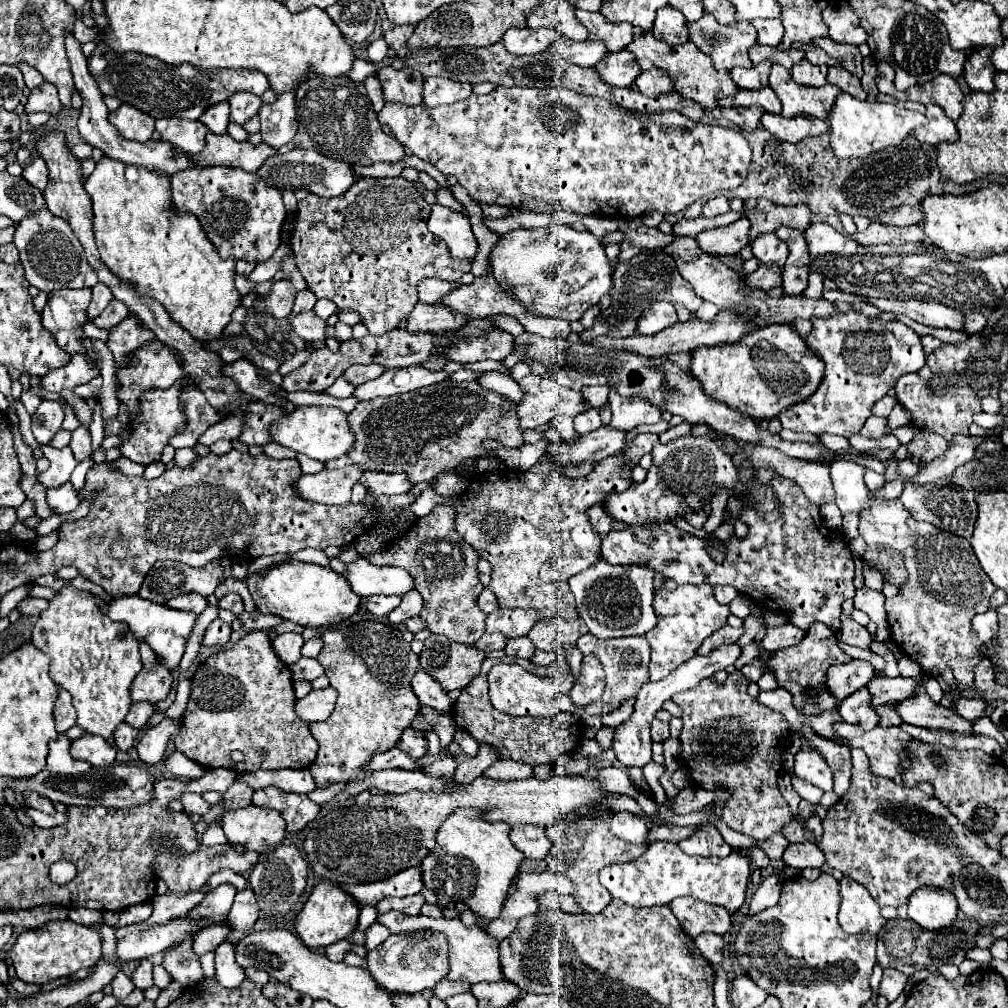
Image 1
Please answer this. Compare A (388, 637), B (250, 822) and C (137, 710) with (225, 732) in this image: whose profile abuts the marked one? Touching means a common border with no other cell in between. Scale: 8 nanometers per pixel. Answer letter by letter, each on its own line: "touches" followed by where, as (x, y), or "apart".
A: touches (316, 742)
B: apart
C: apart

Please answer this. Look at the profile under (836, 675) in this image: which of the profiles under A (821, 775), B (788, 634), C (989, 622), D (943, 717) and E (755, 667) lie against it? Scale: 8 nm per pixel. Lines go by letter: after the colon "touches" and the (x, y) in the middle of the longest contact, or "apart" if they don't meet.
A: apart
B: apart
C: apart
D: apart
E: touches (838, 663)

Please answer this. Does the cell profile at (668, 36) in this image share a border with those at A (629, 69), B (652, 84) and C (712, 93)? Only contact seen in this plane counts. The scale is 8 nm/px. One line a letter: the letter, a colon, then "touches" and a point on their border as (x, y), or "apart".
A: apart
B: apart
C: touches (666, 42)

